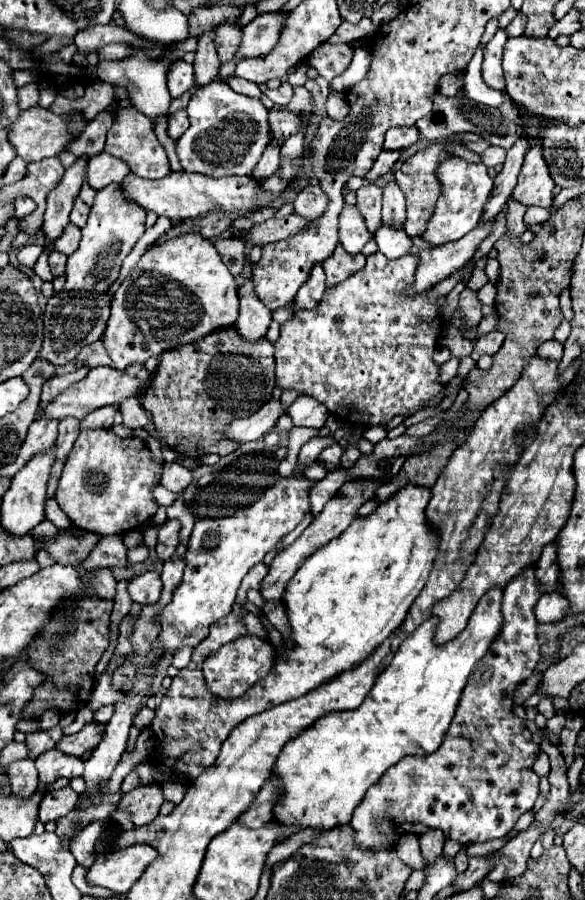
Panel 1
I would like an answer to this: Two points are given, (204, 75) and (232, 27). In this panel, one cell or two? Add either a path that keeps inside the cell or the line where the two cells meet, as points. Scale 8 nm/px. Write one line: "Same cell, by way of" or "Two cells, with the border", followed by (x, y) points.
Two cells, with the border (215, 29), (216, 37), (214, 43), (216, 45), (217, 55), (219, 56), (220, 62), (222, 63)

